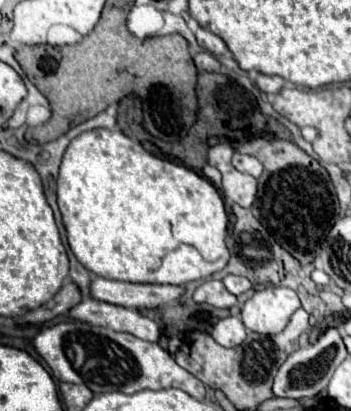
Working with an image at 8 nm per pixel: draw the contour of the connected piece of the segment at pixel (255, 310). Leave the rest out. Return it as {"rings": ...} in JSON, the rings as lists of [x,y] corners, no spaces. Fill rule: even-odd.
{"rings":[[[267,287],[255,291],[241,307],[241,319],[249,331],[275,335],[285,329],[291,315],[301,307],[299,297],[287,287]]]}

